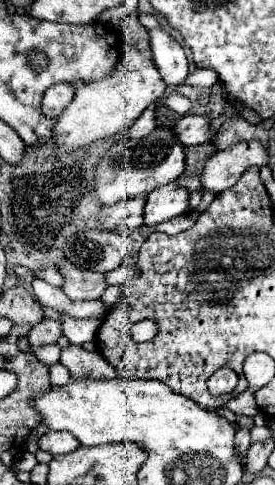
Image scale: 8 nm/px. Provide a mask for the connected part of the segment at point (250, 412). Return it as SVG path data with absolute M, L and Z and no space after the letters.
M247 390L243 394L239 394L237 398L227 402L227 408L233 410L235 414L243 414L243 416L255 416L257 414L257 404L253 400L253 392Z

